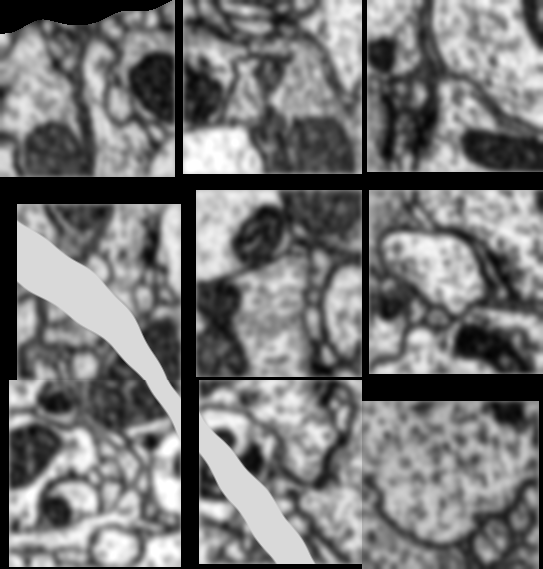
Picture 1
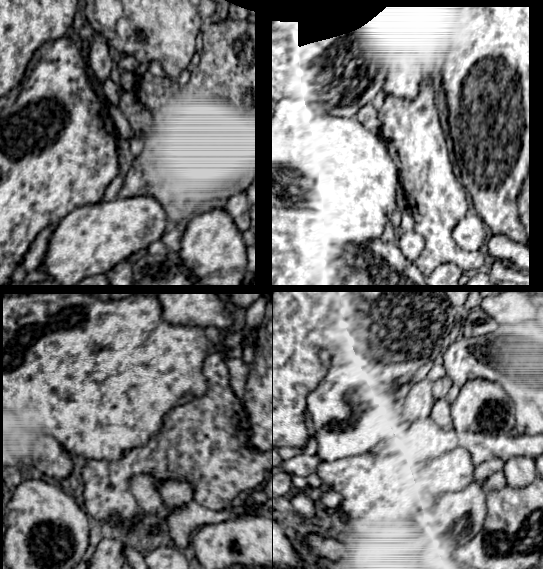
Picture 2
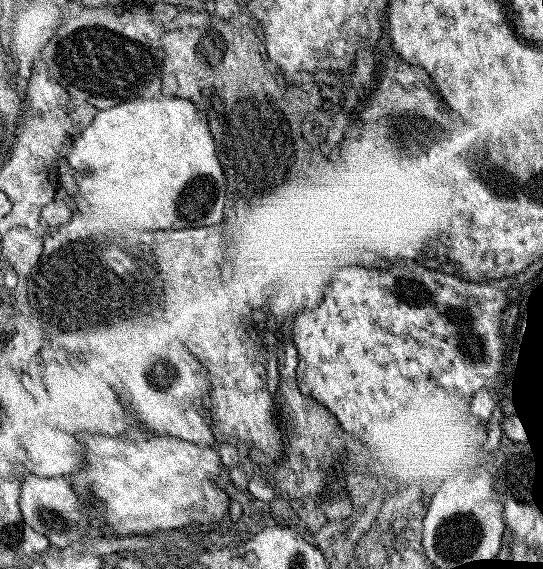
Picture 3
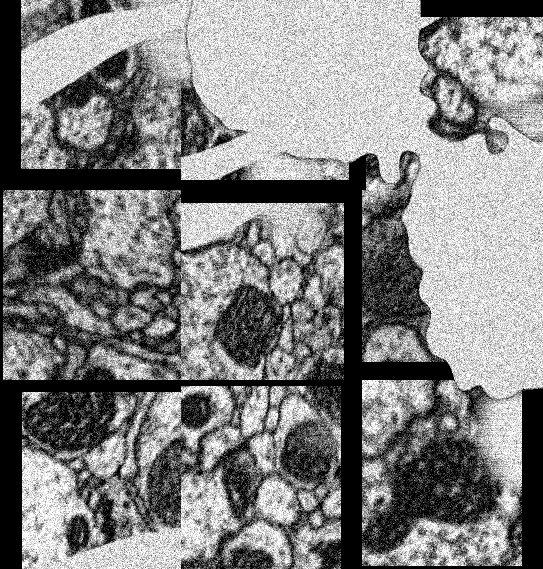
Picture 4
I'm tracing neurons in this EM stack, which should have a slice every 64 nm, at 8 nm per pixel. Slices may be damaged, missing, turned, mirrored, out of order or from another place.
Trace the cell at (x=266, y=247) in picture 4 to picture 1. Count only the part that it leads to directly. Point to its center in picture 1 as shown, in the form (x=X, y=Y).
(x=145, y=298)

